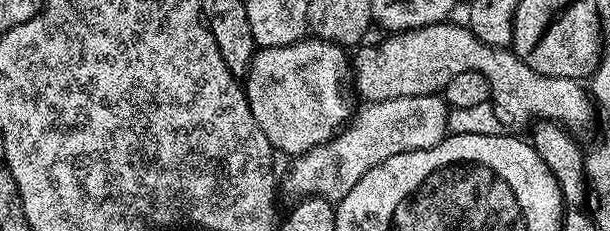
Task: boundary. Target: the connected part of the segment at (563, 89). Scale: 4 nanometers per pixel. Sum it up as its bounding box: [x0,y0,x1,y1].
[351,21,594,131]

